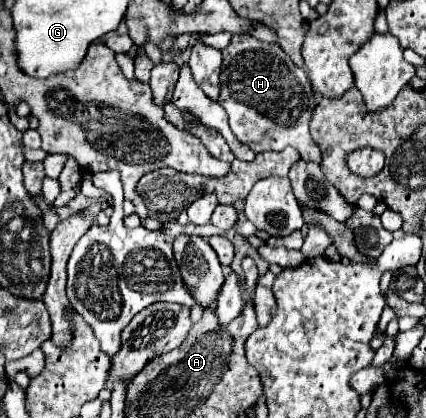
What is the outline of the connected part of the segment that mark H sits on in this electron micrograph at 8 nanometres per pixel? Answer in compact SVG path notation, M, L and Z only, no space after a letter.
M234 35L230 45L222 51L222 71L220 71L220 95L218 103L228 113L228 123L232 133L240 143L248 145L254 153L262 151L282 151L284 147L298 149L304 161L320 163L320 149L312 141L308 123L316 107L312 83L304 69L296 67L290 57L276 43L262 43L250 35Z

